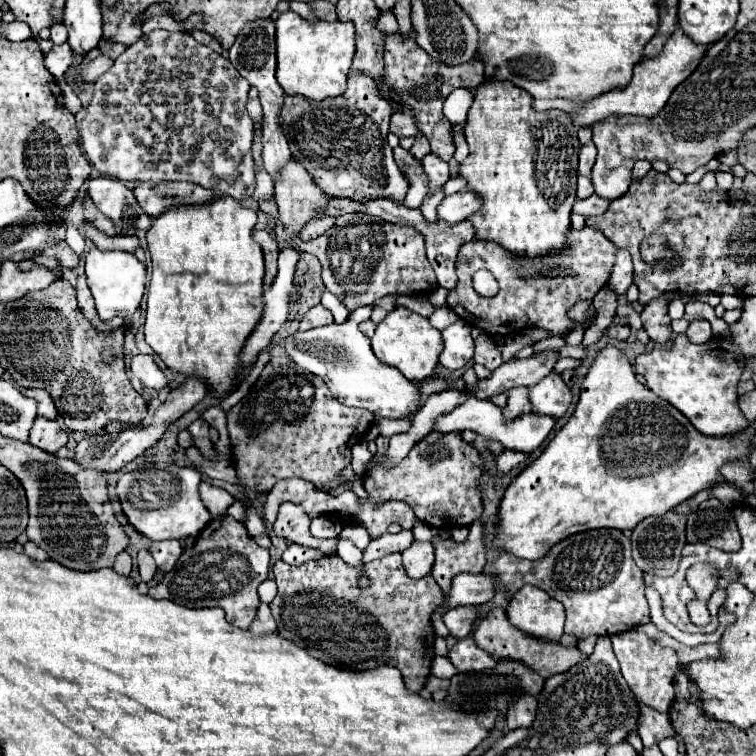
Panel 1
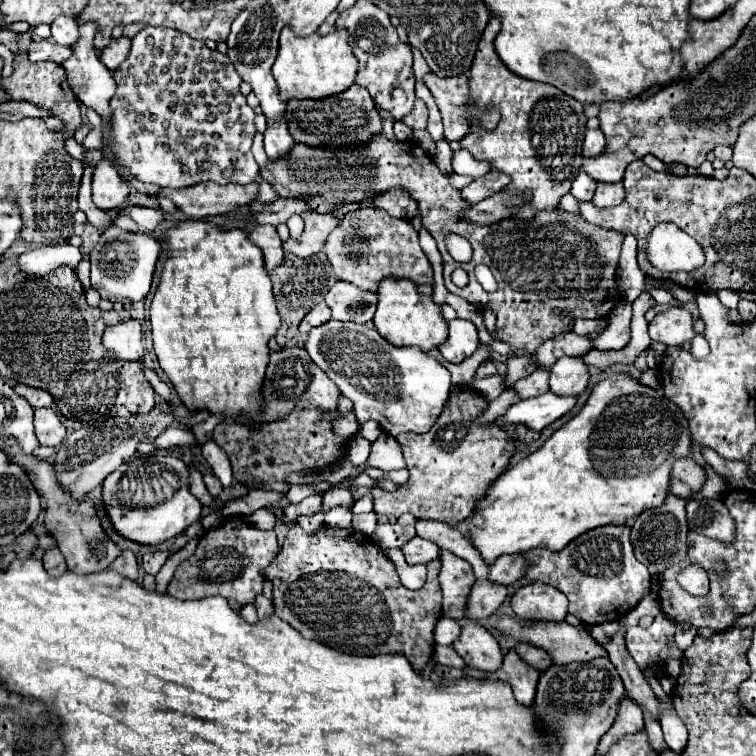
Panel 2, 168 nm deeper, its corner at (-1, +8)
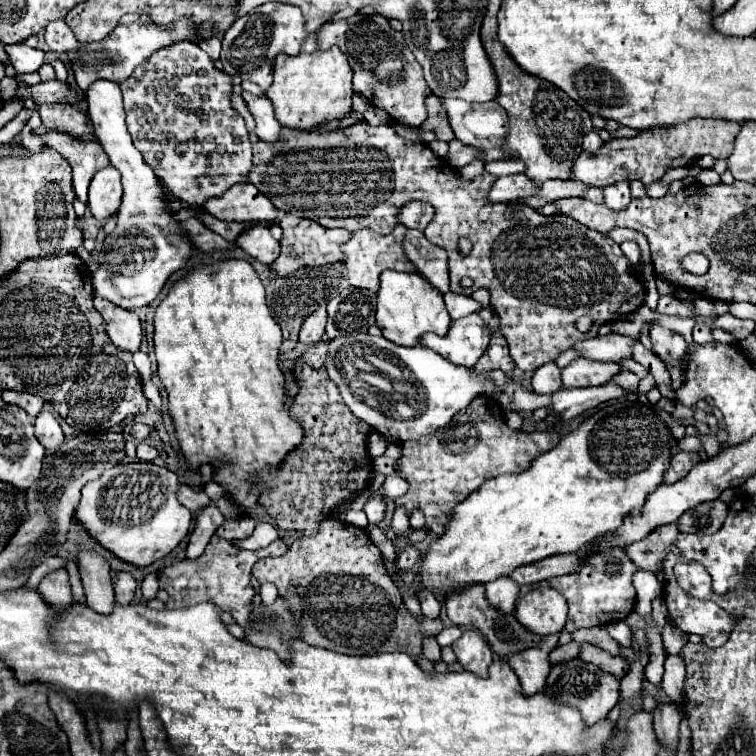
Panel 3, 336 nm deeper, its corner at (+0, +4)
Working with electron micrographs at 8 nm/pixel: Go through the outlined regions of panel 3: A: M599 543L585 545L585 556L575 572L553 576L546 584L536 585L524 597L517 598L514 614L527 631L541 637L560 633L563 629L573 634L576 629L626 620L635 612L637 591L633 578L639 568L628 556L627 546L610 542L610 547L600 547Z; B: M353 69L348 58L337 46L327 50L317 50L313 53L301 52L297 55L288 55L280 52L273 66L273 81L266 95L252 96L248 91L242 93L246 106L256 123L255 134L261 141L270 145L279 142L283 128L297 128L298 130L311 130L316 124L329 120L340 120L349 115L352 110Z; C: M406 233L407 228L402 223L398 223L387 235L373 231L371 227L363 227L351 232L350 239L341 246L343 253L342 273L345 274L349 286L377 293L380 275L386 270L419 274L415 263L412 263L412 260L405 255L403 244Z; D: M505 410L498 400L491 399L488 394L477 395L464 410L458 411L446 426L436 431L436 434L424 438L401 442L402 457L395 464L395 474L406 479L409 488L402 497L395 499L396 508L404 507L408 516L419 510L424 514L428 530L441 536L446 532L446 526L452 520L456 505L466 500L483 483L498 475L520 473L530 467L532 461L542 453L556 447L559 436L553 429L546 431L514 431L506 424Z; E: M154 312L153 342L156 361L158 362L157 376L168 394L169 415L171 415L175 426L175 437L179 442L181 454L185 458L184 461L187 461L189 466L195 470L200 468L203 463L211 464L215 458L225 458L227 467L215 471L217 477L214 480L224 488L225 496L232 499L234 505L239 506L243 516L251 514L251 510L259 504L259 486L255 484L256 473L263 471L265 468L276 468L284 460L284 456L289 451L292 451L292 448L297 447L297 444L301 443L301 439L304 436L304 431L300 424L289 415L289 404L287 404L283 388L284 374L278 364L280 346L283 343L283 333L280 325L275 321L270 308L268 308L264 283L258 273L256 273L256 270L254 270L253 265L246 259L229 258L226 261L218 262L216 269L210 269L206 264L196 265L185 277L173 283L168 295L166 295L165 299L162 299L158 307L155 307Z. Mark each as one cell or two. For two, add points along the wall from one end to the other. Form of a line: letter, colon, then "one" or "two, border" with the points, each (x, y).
A: two, border (545, 584), (557, 590), (566, 601), (565, 628)
B: two, border (267, 95), (273, 107), (274, 116), (283, 127)
C: one
D: one
E: one

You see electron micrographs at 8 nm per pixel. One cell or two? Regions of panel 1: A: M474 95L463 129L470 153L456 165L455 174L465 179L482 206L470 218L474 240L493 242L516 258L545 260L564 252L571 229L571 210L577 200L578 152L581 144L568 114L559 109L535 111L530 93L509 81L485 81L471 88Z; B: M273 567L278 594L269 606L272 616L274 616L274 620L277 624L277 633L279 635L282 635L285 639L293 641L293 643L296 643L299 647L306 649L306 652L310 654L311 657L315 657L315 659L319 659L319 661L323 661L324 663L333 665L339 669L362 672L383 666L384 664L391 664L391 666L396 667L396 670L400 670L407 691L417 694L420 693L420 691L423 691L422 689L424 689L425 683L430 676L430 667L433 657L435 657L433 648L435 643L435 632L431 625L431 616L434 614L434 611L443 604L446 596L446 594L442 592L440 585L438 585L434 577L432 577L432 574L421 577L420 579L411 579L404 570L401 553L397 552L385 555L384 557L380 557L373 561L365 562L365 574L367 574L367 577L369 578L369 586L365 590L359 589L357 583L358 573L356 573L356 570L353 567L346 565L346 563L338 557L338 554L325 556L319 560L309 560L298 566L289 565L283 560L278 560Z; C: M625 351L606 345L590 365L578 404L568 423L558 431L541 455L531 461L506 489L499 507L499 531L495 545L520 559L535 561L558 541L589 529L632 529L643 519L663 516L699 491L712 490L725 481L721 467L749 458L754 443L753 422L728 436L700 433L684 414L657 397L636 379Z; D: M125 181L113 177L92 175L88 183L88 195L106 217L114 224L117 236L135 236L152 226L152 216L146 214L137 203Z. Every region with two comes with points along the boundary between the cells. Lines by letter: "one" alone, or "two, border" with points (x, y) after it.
A: one
B: one
C: one
D: one

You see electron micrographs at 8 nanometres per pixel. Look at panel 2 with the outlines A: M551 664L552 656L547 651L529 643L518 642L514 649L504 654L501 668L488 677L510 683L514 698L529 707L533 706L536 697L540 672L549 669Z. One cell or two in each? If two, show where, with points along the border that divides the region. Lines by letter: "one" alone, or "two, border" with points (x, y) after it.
A: two, border (513, 650), (526, 661), (539, 672)

